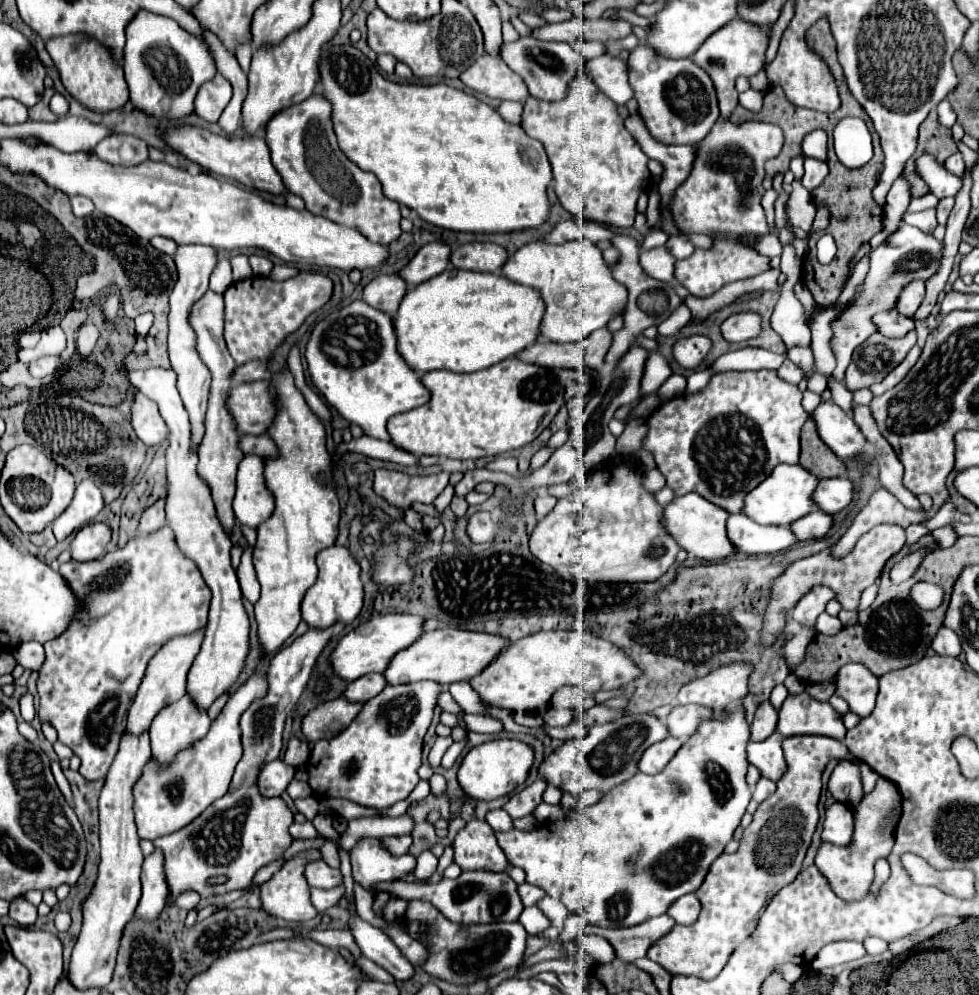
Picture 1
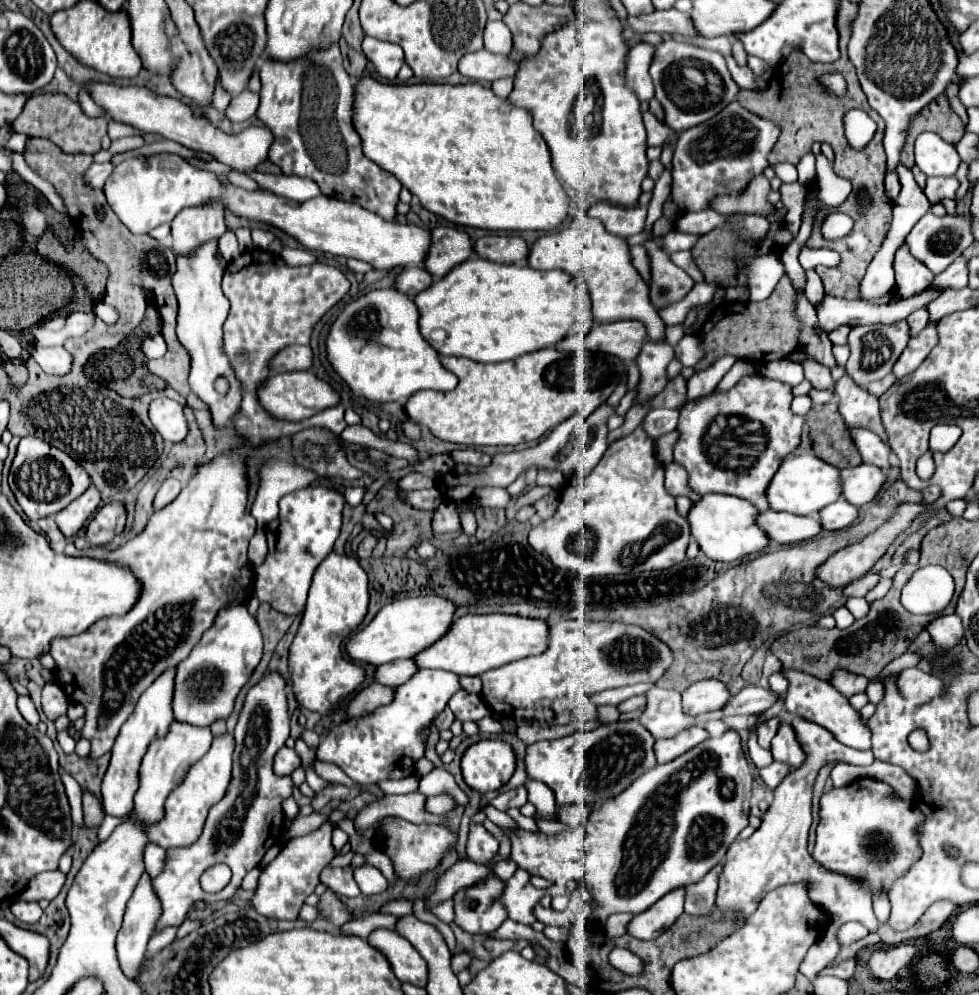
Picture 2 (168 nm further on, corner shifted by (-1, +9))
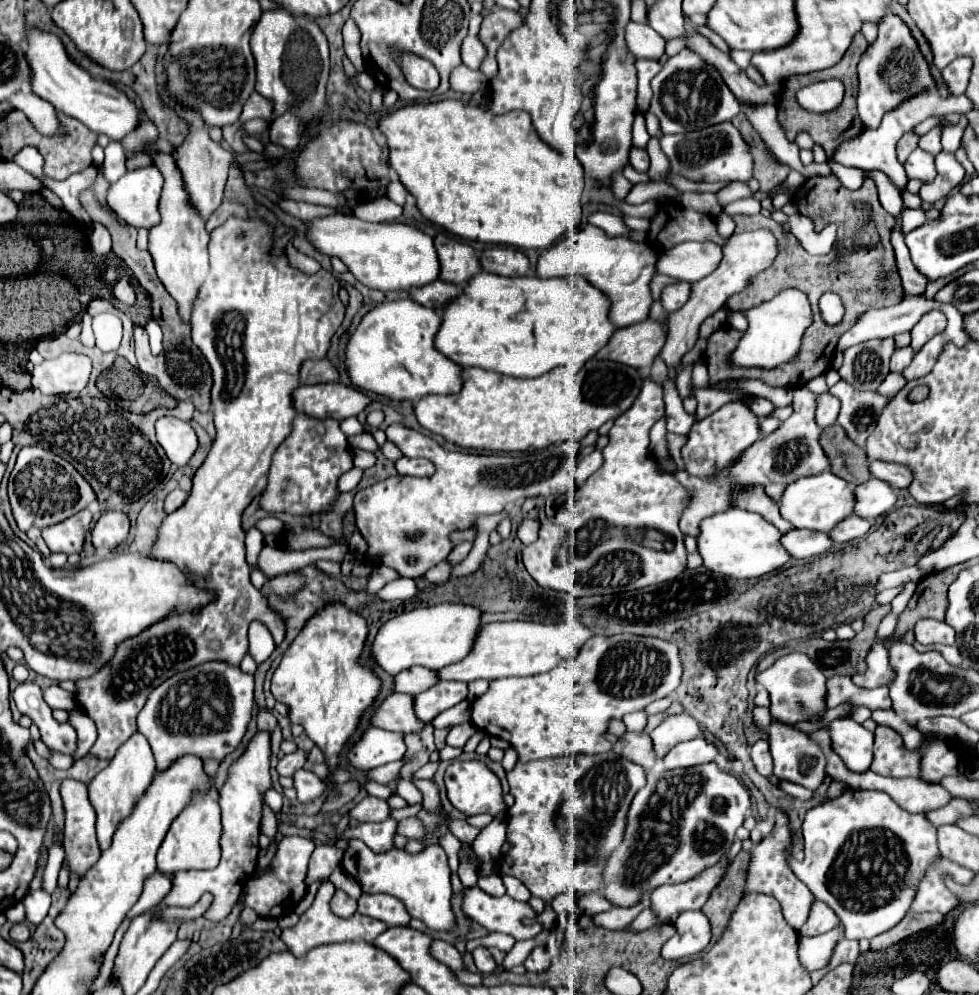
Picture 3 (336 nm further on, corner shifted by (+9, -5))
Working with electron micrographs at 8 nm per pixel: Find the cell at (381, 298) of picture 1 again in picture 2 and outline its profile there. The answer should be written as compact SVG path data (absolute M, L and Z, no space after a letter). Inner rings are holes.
M407 267L395 277L395 289L413 297L431 285L431 275L423 267Z

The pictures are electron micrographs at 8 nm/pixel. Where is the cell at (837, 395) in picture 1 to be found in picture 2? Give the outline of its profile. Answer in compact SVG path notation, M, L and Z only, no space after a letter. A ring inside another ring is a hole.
M795 291L795 317L799 319L799 349L819 362L833 369L837 362L832 353L832 342L827 333L819 327L815 307L803 297L801 291Z

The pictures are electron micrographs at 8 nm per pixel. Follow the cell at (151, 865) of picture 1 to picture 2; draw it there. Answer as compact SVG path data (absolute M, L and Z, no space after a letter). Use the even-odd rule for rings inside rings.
M143 873L139 883L137 883L137 887L135 887L133 897L127 903L123 925L121 925L119 935L117 935L117 957L119 957L123 973L129 979L133 979L135 973L137 973L137 967L139 967L145 951L147 951L147 943L149 943L151 935L155 933L155 925L157 925L159 917L161 917L161 901L159 901L159 897L157 897L157 893L153 889L149 873Z

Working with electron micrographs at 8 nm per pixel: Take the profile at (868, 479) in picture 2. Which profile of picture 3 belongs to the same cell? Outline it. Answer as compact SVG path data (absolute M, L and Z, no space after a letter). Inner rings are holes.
M873 477L869 483L855 487L855 491L857 491L855 515L861 515L865 519L877 519L889 513L897 501L893 487L877 477Z

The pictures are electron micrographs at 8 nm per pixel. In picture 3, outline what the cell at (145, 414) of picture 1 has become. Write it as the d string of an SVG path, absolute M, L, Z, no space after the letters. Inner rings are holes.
M163 417L157 421L155 427L157 439L171 463L175 463L177 467L185 467L185 463L189 463L189 459L199 447L195 429L189 423L175 417Z

